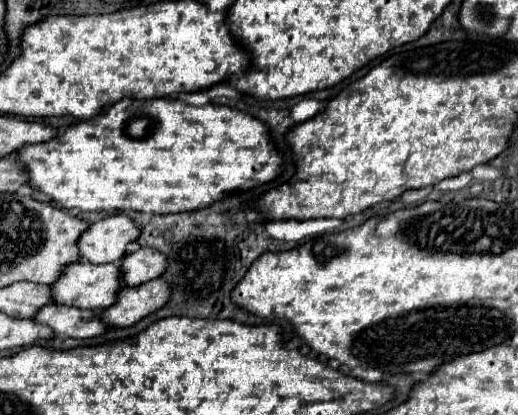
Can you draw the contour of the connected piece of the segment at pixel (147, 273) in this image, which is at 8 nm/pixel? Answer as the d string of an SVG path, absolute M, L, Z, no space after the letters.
M142 247L134 253L126 253L120 261L120 277L126 285L152 281L162 275L162 269L166 269L166 259L152 247Z

